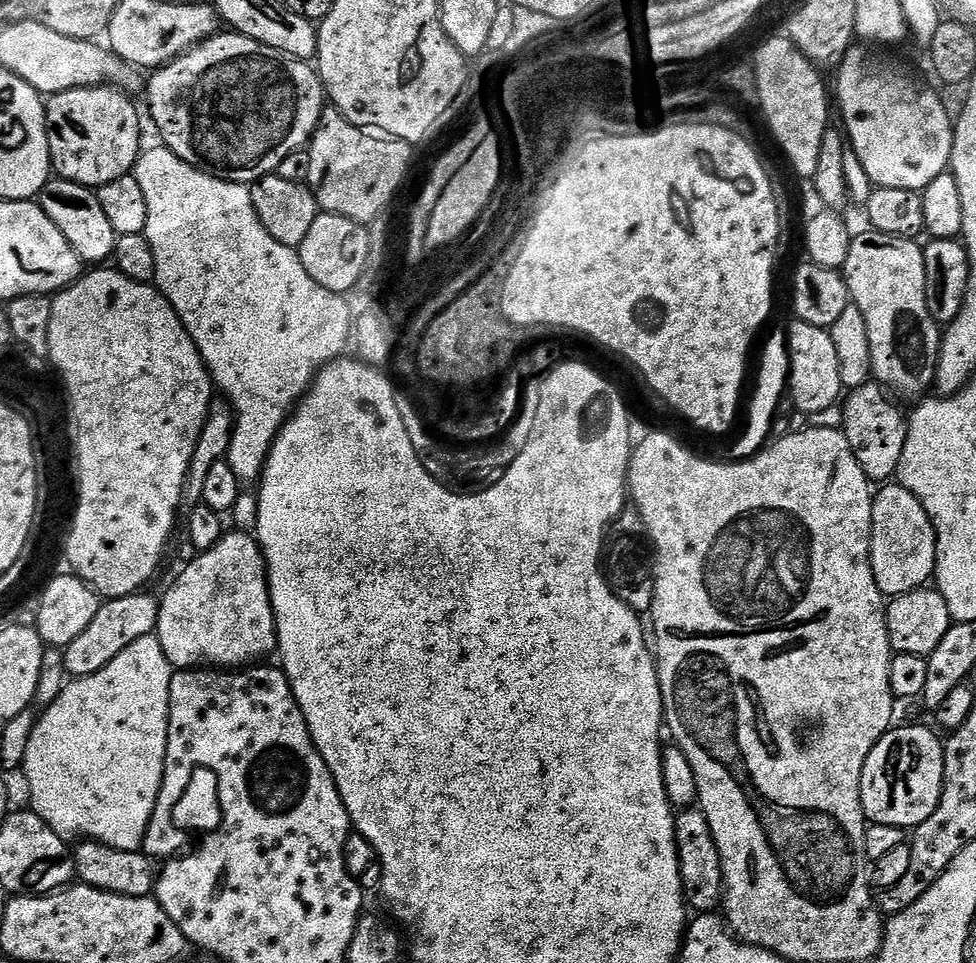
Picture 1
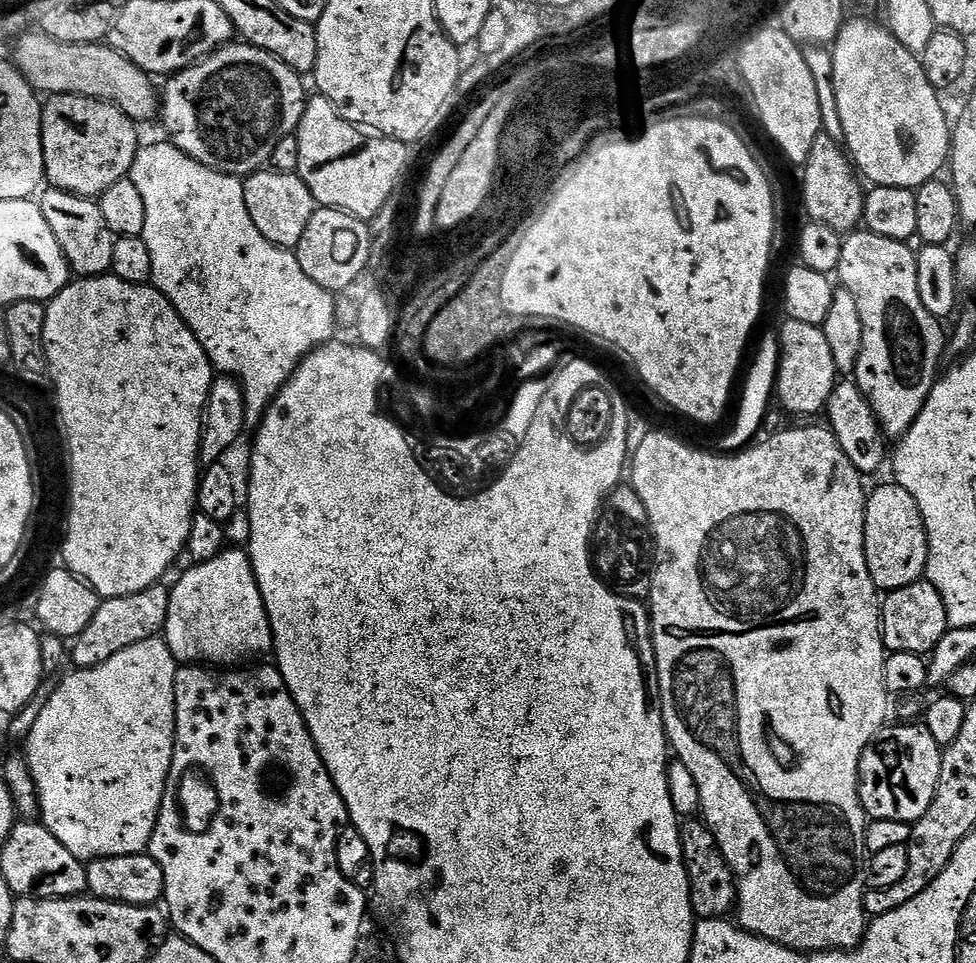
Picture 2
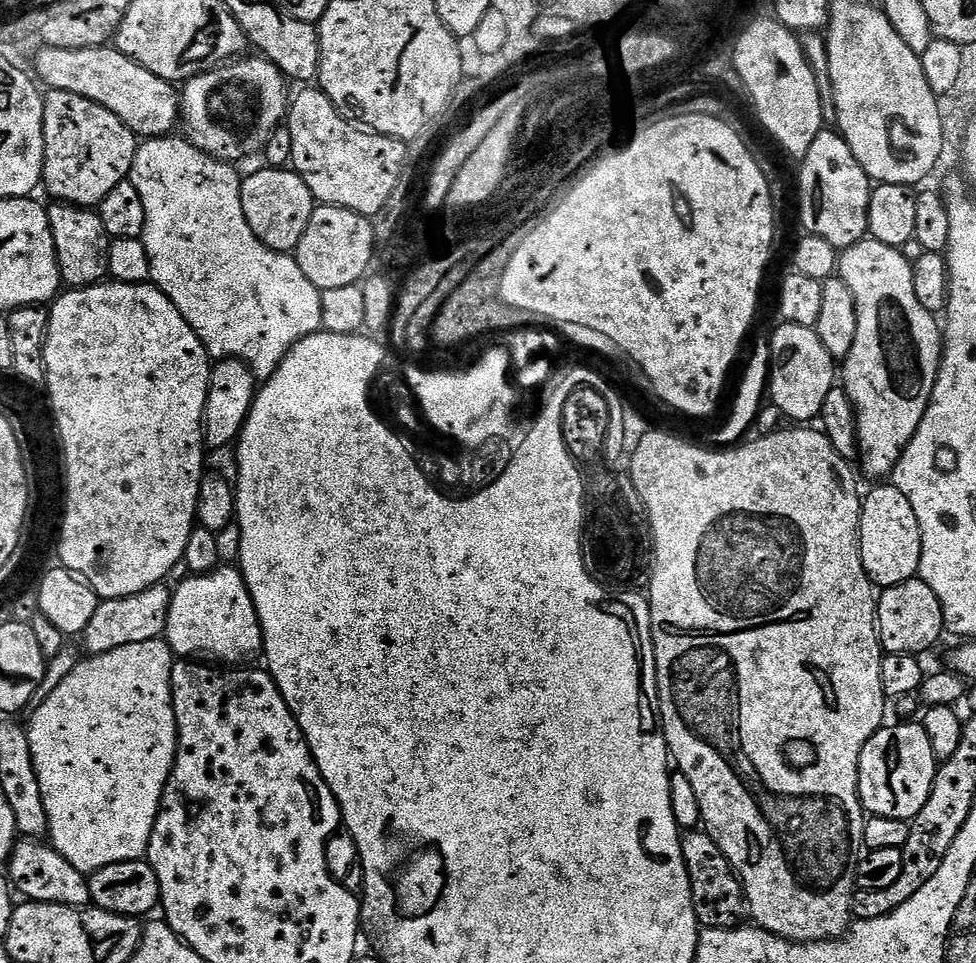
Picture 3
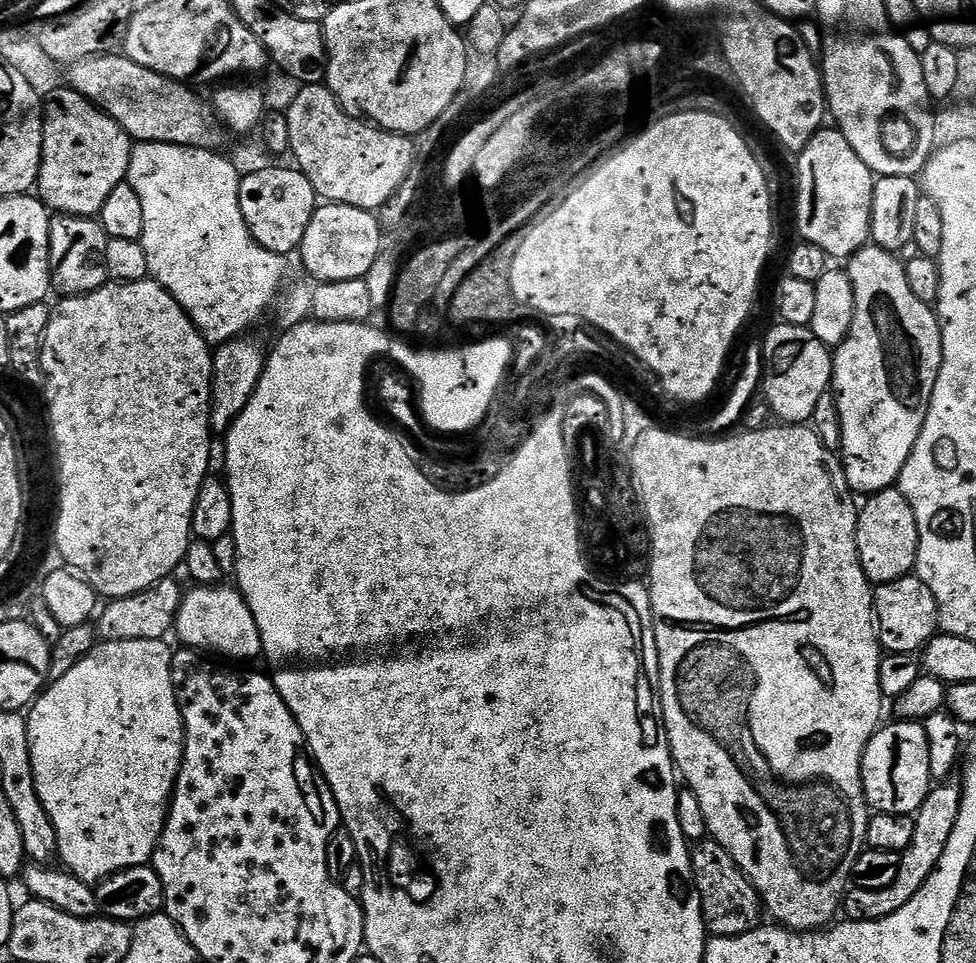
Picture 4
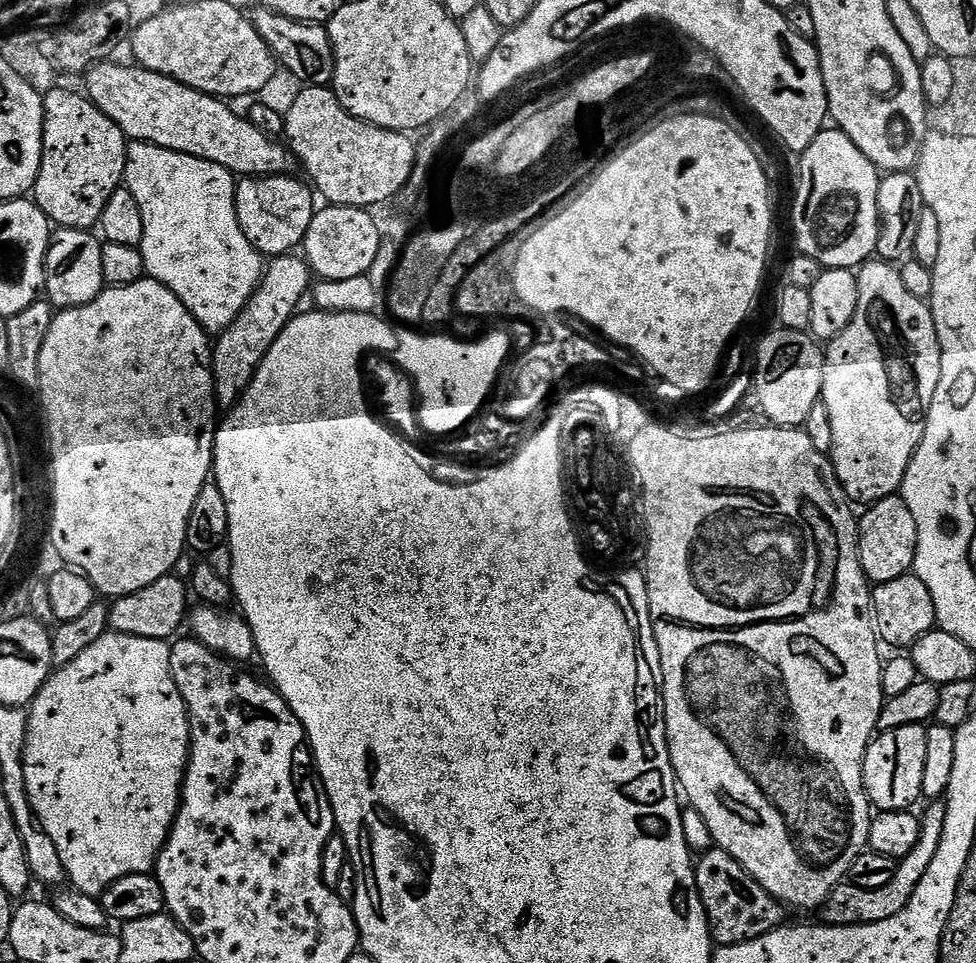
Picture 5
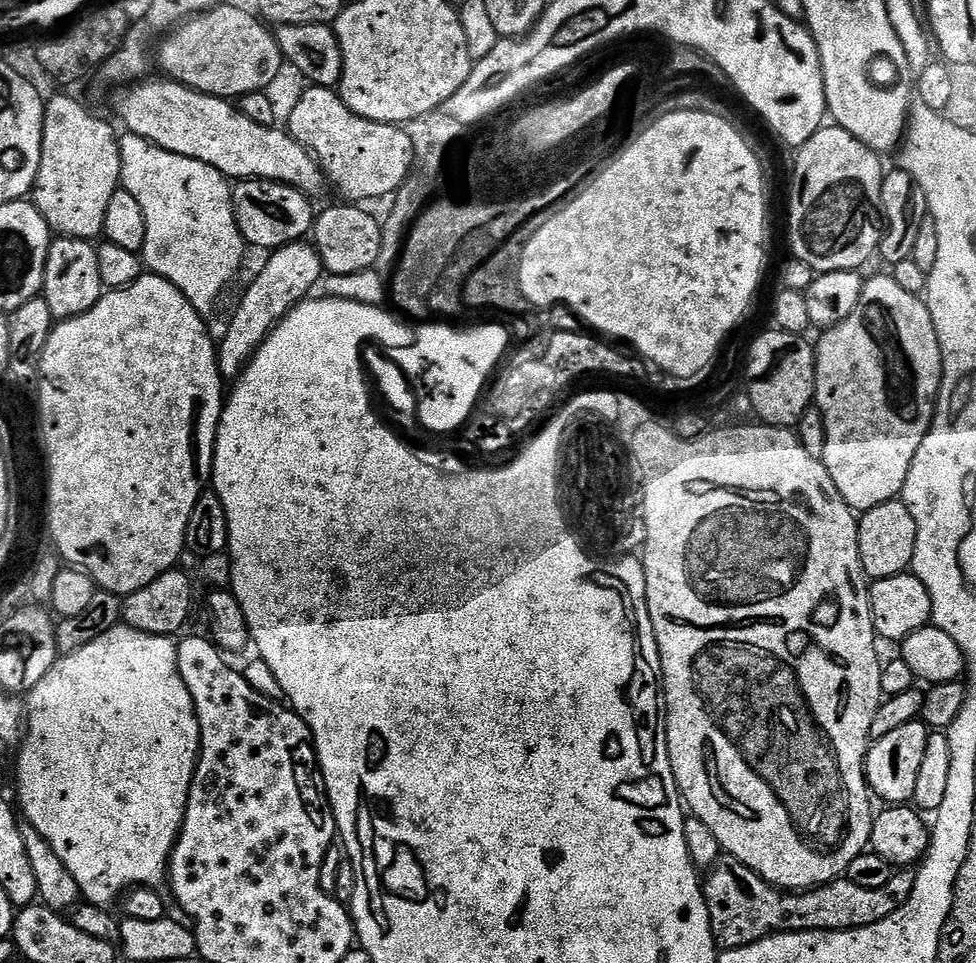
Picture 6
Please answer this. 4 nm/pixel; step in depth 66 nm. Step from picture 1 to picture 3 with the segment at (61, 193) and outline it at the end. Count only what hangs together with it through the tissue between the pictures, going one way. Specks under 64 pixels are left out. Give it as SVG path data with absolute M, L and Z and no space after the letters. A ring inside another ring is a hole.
M56 202L48 208L48 221L56 247L56 260L60 263L60 278L69 289L89 288L91 284L99 284L109 279L110 237L106 226L102 226L99 211Z

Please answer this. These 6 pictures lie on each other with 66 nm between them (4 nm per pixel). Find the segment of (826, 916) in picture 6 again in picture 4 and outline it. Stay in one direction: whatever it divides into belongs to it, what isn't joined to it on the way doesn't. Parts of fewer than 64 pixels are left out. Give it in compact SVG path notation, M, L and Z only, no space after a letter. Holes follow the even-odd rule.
M940 782L929 792L928 797L922 802L922 806L914 814L914 838L910 838L910 846L900 858L898 878L890 882L882 890L862 890L853 887L844 897L842 912L849 920L881 920L906 906L918 890L934 874L938 862L942 858L942 850L946 850L946 842L950 842L950 833L954 831L954 822L958 822L958 810L960 809L959 783ZM705 838L691 849L691 854L692 883L695 884L700 895L705 929L712 936L741 936L761 927L760 889L732 861L724 847L716 840Z

